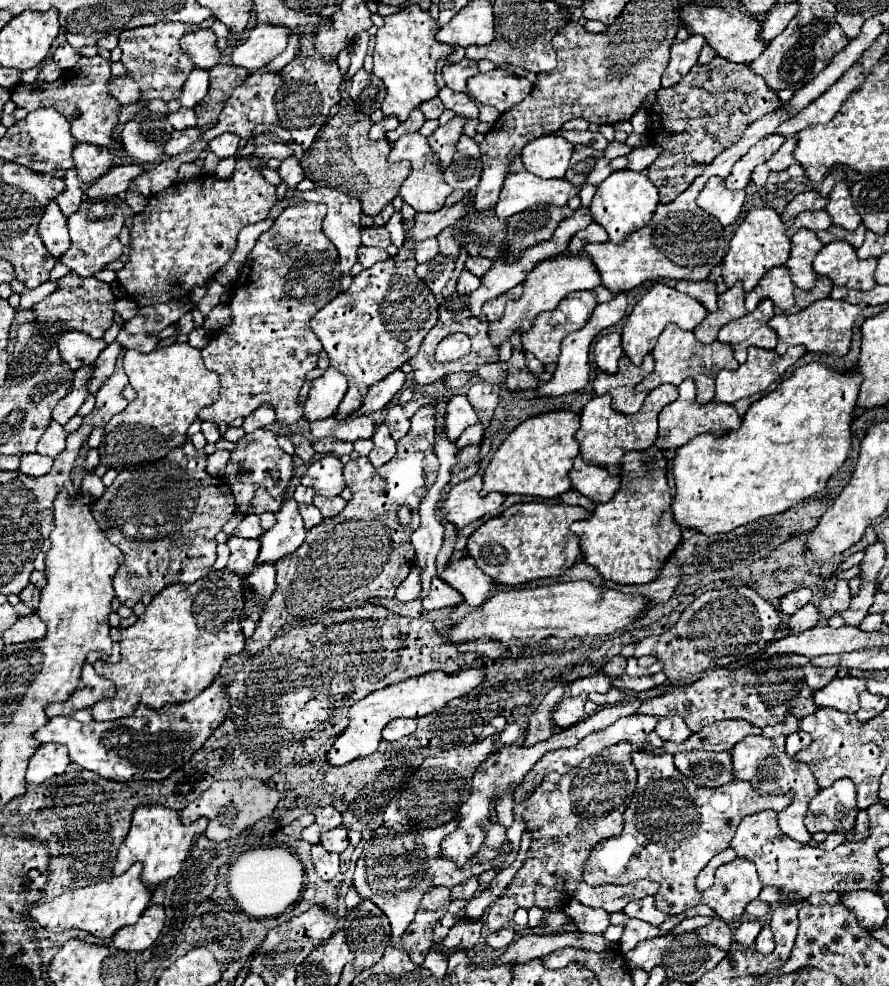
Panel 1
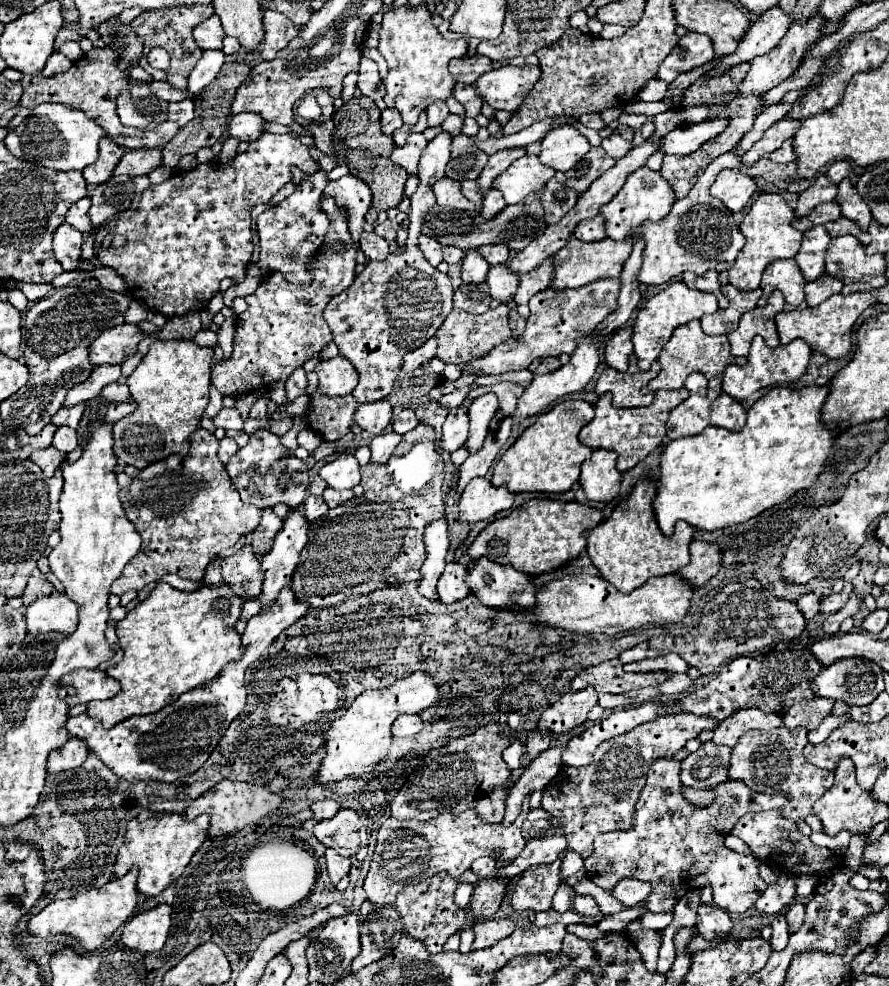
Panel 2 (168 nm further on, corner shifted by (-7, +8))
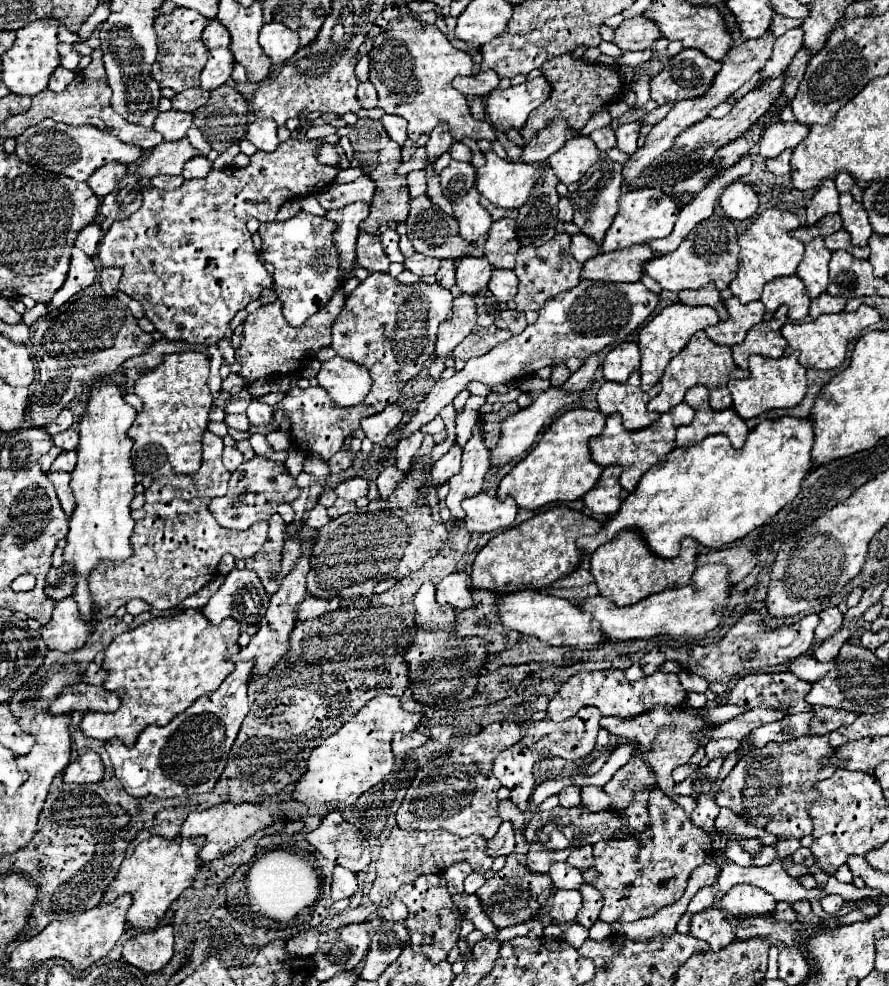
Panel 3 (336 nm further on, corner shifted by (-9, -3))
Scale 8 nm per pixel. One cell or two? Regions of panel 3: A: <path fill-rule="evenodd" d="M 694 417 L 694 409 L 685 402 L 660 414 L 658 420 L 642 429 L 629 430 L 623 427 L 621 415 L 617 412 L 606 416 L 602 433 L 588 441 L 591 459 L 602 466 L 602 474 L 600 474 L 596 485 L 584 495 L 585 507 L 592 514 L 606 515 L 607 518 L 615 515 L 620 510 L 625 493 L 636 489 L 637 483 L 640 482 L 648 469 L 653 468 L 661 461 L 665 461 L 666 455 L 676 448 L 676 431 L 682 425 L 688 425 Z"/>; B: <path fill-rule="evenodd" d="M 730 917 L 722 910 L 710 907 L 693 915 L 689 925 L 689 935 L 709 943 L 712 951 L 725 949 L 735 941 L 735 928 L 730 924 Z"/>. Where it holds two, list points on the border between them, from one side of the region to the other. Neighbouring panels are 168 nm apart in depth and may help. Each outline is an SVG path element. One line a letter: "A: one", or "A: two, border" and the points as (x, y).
A: two, border (602, 468), (608, 464), (618, 464), (620, 466), (622, 469), (618, 481), (624, 493)
B: one

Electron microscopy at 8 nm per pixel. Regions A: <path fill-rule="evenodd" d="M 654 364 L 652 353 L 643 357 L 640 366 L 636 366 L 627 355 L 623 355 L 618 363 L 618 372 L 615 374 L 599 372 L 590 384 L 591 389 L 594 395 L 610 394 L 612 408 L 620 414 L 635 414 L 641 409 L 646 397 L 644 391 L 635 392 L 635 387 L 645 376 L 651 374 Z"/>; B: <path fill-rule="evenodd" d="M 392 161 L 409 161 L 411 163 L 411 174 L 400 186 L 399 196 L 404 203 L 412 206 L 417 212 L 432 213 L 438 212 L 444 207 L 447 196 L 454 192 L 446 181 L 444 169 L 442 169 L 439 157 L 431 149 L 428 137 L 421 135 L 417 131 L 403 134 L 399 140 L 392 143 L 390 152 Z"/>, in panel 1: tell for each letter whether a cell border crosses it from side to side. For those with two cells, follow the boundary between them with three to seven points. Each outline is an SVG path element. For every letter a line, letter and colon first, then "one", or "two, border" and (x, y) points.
A: one
B: one

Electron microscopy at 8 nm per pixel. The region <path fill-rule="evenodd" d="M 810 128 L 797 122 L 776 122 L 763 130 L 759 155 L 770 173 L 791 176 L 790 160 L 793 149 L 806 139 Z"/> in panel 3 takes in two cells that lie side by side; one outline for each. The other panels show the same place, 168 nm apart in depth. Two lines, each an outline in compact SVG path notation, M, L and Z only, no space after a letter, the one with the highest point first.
M776 122L771 127L763 130L759 142L759 155L762 161L778 157L784 150L795 149L806 139L810 128L797 122Z
M793 149L784 150L784 152L780 153L778 157L774 157L763 161L763 165L764 167L766 167L766 170L770 171L770 173L774 175L791 176L790 160L792 157L792 152Z

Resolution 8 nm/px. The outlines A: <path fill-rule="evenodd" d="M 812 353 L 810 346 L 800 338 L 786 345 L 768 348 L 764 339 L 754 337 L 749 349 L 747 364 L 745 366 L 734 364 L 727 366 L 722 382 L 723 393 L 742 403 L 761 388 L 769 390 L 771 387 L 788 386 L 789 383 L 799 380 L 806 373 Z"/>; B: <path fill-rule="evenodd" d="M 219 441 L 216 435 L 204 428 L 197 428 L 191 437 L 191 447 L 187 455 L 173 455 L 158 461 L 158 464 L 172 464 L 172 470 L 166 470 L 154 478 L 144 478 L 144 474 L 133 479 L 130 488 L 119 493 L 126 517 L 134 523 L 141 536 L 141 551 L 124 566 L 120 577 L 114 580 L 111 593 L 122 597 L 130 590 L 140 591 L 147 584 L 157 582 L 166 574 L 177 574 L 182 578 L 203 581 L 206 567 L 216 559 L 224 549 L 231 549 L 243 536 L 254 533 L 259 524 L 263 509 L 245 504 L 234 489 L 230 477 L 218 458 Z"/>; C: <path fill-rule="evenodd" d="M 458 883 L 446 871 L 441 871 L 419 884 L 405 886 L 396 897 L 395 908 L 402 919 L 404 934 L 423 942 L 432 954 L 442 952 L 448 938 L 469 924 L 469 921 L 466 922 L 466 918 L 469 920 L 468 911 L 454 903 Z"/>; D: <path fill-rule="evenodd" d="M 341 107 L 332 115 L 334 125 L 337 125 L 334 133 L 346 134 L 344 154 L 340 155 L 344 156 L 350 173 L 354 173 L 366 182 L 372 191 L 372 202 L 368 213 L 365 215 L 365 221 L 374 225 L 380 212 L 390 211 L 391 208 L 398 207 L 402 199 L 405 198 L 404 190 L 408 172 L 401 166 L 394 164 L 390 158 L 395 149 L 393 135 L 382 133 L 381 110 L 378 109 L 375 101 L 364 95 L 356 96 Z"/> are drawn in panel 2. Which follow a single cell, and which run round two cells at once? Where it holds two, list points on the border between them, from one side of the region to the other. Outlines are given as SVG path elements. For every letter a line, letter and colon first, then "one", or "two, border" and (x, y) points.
A: one
B: one
C: one
D: one

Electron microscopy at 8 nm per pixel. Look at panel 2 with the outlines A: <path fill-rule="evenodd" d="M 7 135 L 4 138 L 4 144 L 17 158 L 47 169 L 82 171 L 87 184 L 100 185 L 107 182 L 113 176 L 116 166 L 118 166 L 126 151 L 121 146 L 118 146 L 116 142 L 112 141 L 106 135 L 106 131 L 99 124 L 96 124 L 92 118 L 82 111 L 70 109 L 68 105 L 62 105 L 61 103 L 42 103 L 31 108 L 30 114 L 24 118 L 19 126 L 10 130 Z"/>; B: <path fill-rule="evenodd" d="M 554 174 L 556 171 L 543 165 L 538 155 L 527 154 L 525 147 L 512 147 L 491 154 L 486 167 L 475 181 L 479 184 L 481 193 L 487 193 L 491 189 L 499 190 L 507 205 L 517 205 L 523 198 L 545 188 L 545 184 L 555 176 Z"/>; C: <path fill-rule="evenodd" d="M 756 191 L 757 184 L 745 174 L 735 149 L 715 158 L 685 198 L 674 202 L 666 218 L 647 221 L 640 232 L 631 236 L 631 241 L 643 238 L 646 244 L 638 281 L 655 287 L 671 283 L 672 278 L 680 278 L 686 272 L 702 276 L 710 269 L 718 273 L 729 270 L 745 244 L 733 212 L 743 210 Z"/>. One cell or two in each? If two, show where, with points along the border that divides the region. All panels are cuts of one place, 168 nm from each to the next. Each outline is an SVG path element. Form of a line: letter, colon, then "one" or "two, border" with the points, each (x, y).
A: two, border (107, 136), (98, 143), (97, 158), (80, 170)
B: two, border (526, 154), (518, 157), (504, 169), (490, 183), (491, 188)
C: two, border (741, 168), (723, 169), (717, 175), (708, 191), (732, 212)

